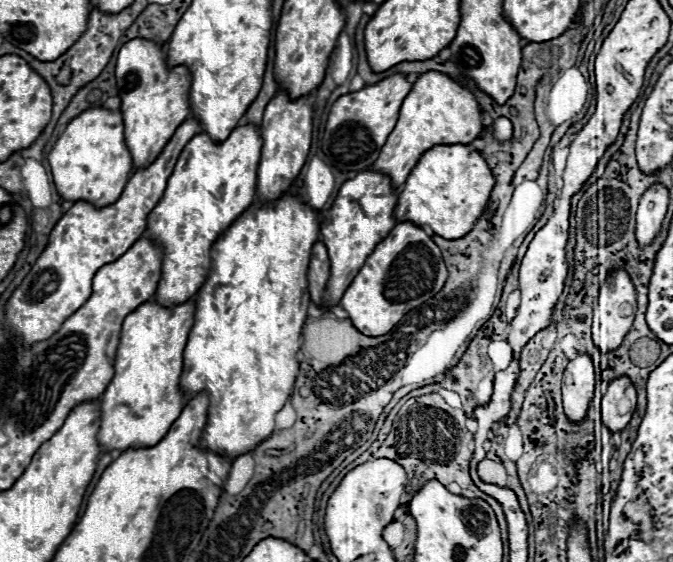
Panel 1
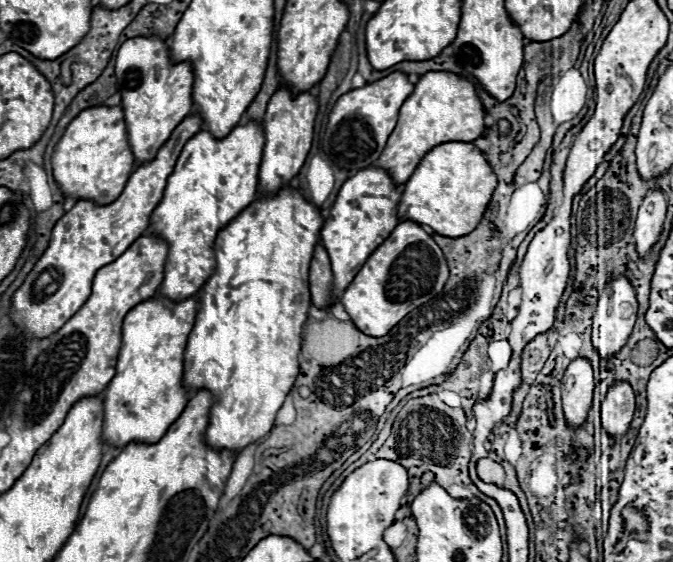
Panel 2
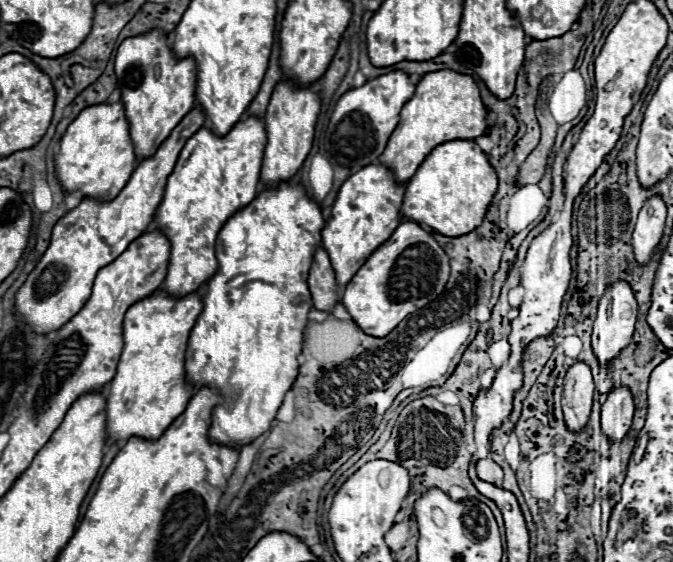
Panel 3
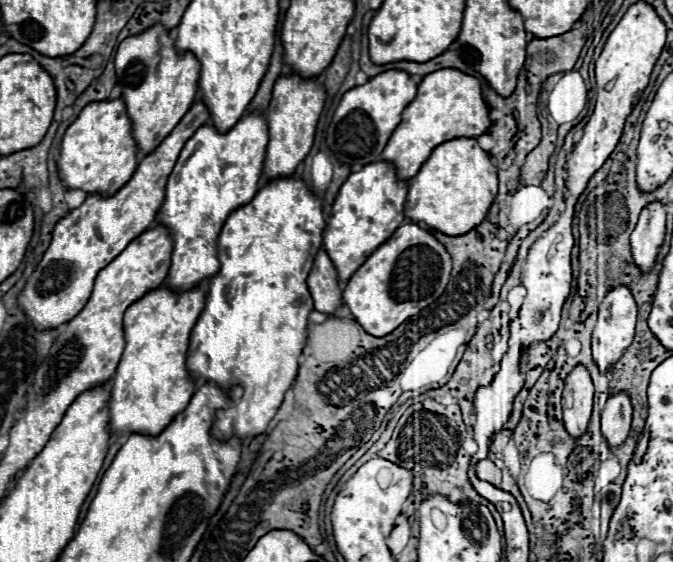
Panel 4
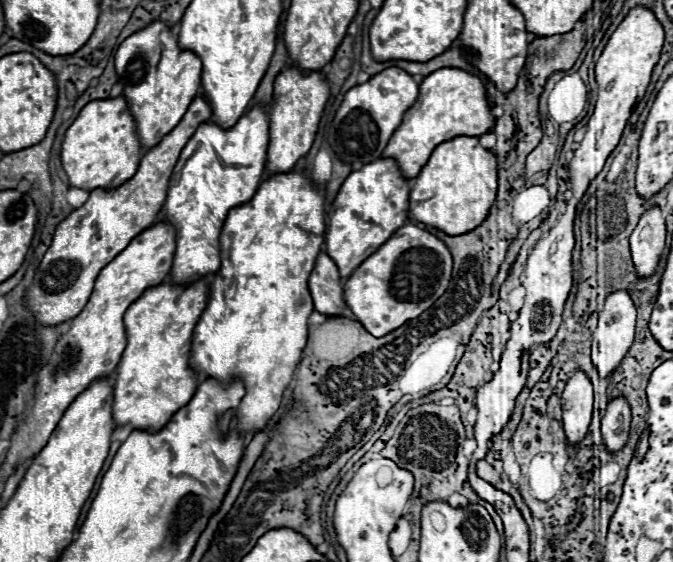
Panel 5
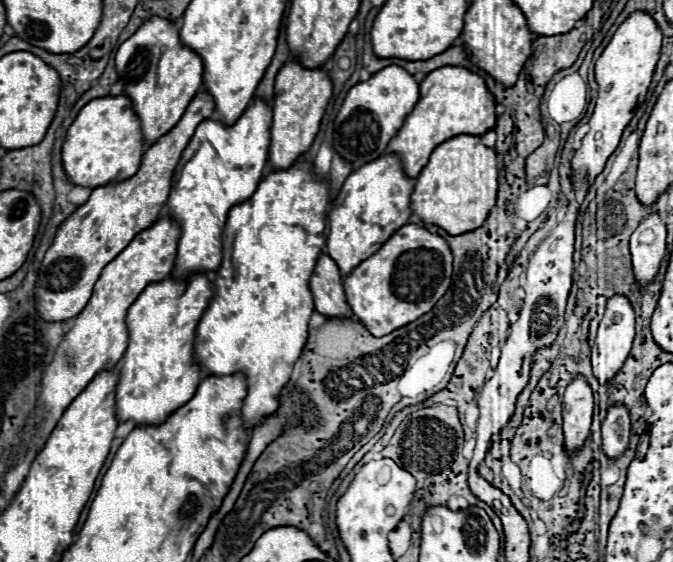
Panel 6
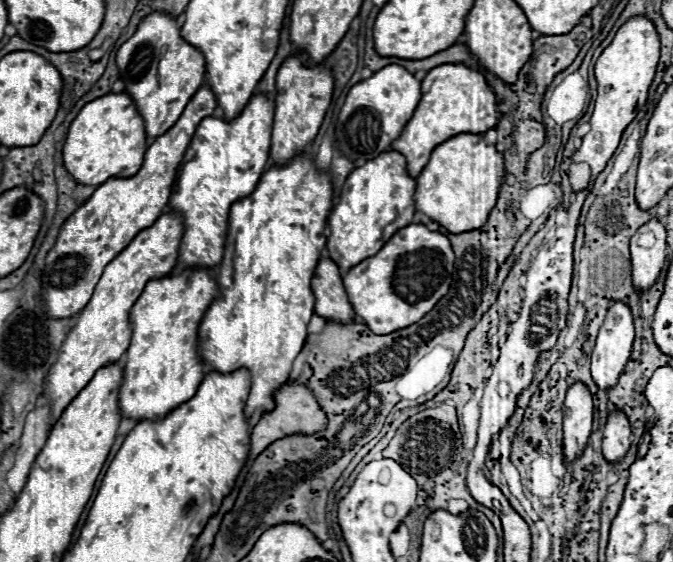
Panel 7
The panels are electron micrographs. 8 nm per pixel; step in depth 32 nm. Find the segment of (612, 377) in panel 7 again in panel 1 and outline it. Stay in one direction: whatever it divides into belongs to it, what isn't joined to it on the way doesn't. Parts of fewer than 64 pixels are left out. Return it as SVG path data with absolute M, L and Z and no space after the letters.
M624 270L610 274L600 288L598 304L594 308L594 324L592 324L592 340L602 354L608 354L610 350L618 350L618 346L622 346L626 334L634 324L634 316L636 316L636 290L630 282L630 276Z

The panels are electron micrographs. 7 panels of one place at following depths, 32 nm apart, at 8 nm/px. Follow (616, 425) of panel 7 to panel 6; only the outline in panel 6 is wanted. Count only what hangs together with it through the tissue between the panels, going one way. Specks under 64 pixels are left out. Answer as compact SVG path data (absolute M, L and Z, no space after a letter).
M622 404L608 410L602 424L602 450L608 458L618 458L626 452L630 442L630 416Z

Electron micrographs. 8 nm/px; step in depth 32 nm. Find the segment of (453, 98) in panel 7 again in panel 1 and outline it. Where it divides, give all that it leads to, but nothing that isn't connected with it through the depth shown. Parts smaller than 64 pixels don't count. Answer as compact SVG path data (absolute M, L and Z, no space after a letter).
M426 72L414 82L412 92L406 96L400 118L392 134L388 136L378 160L372 164L372 170L384 172L390 176L394 188L406 182L420 156L438 146L438 144L470 144L480 136L482 126L482 110L470 90L470 86L450 78L448 74Z

